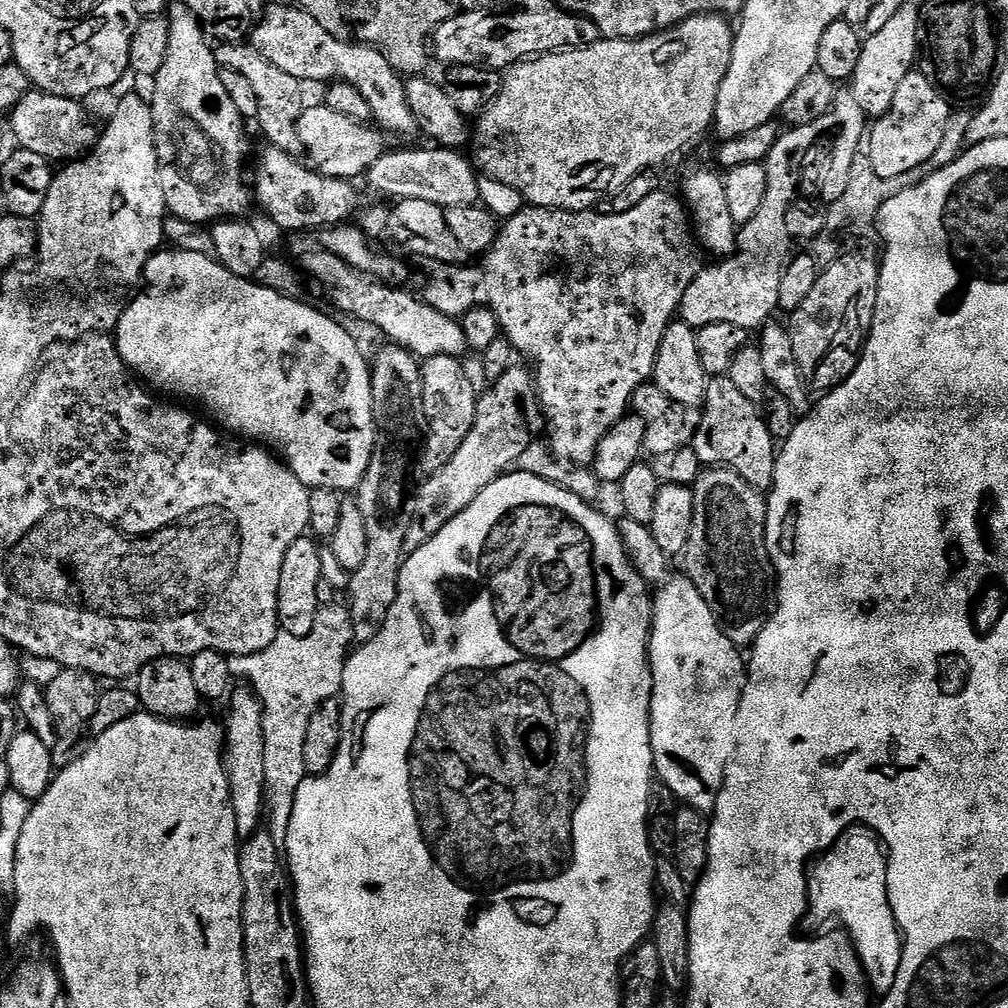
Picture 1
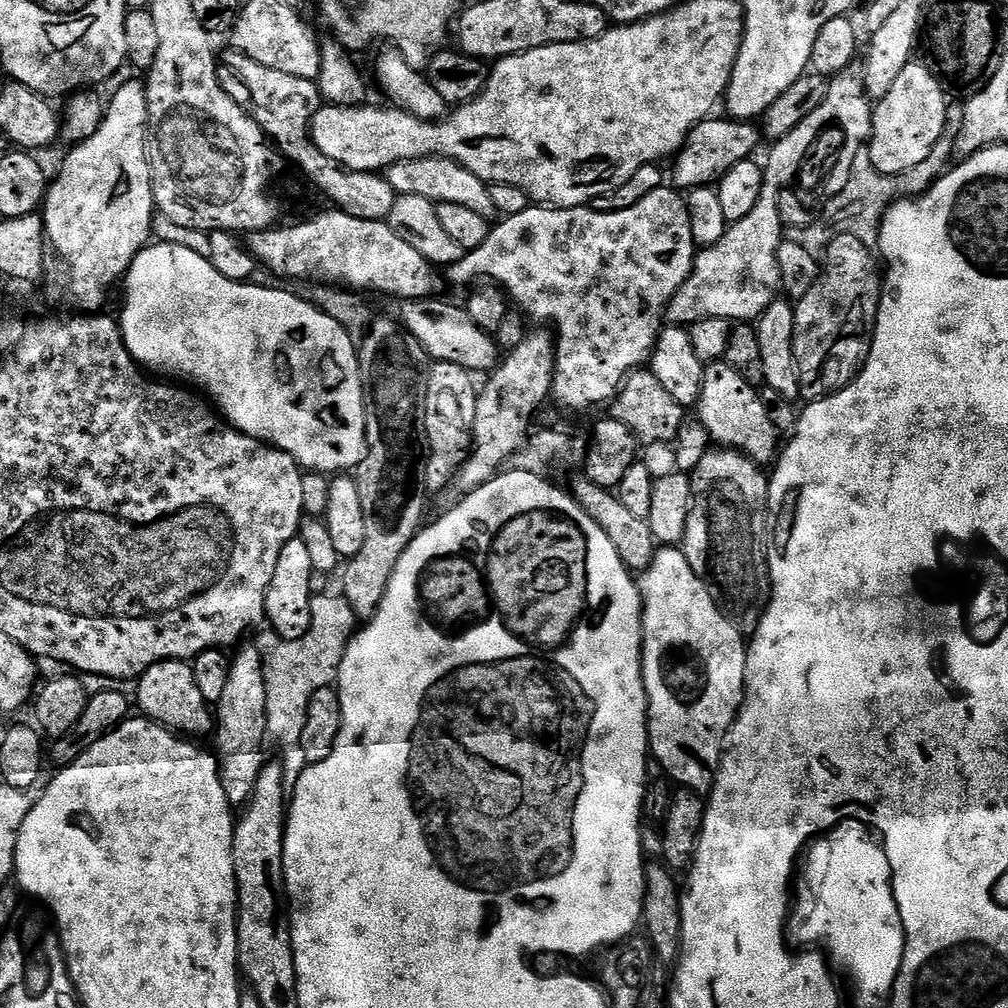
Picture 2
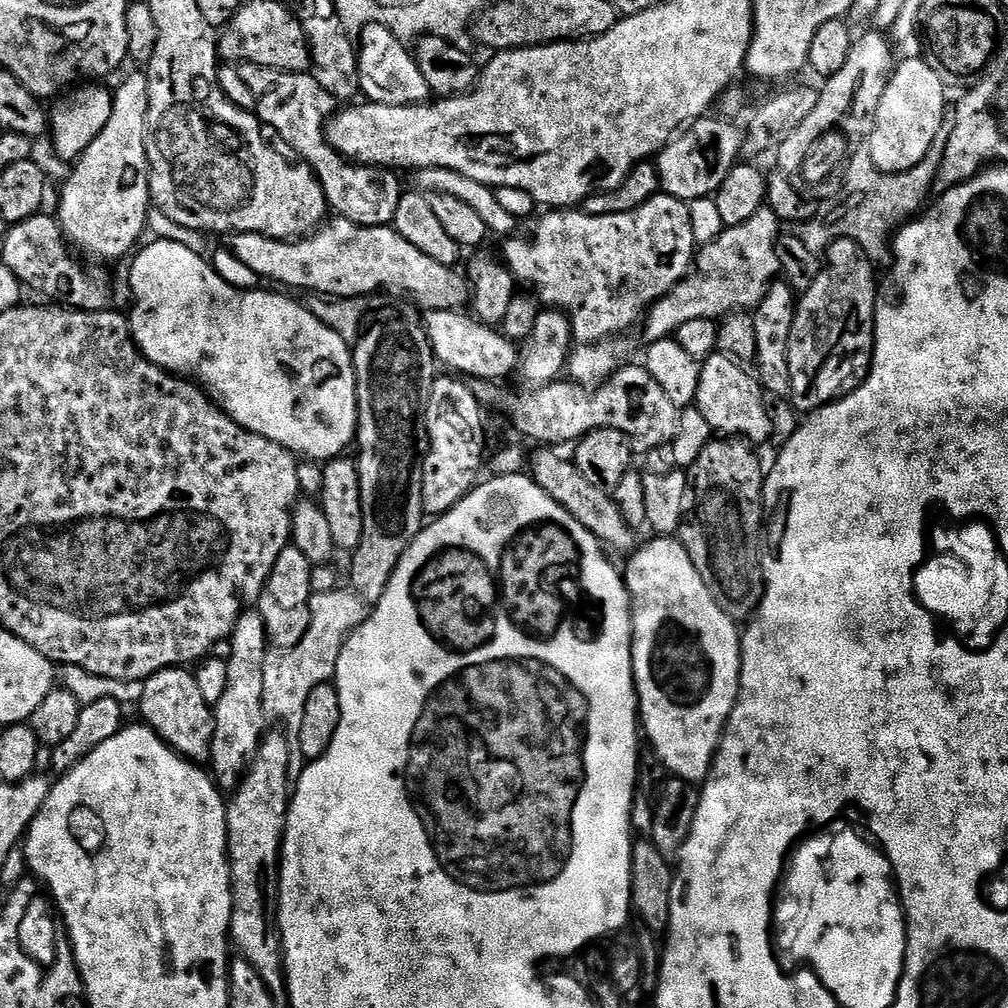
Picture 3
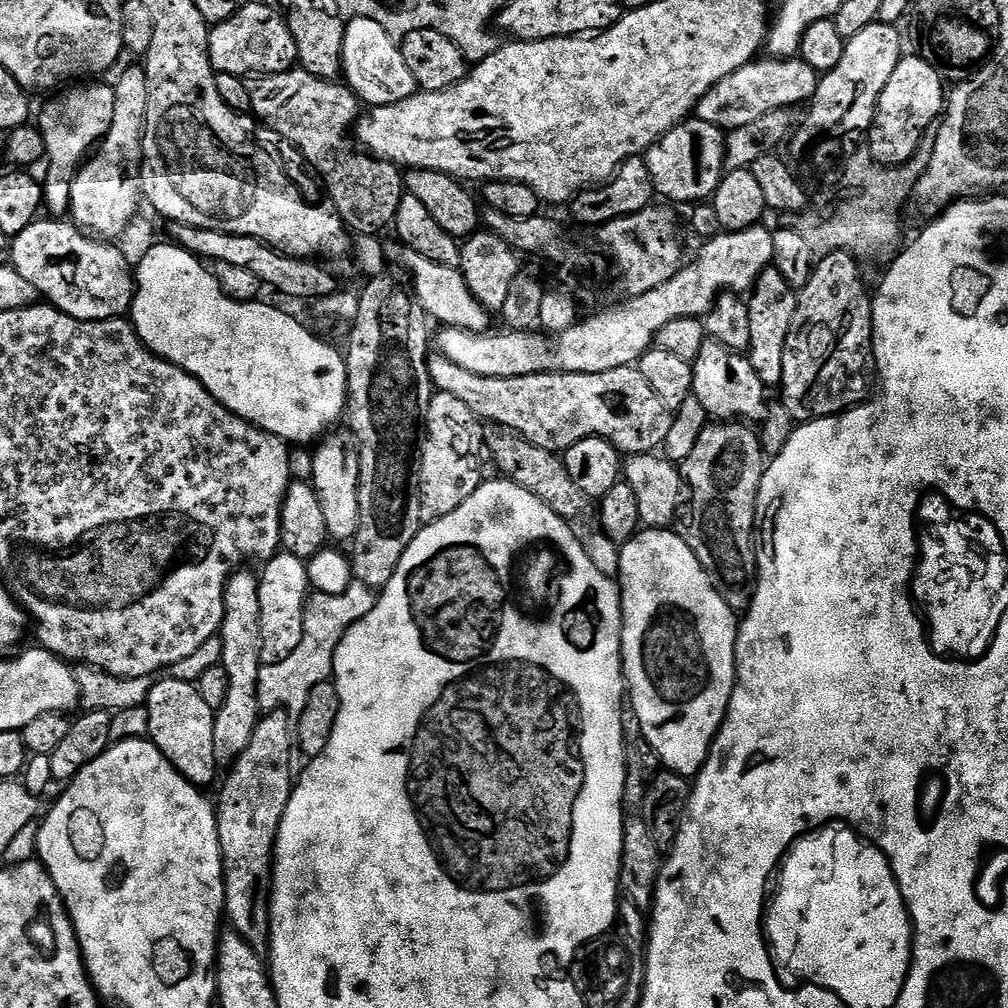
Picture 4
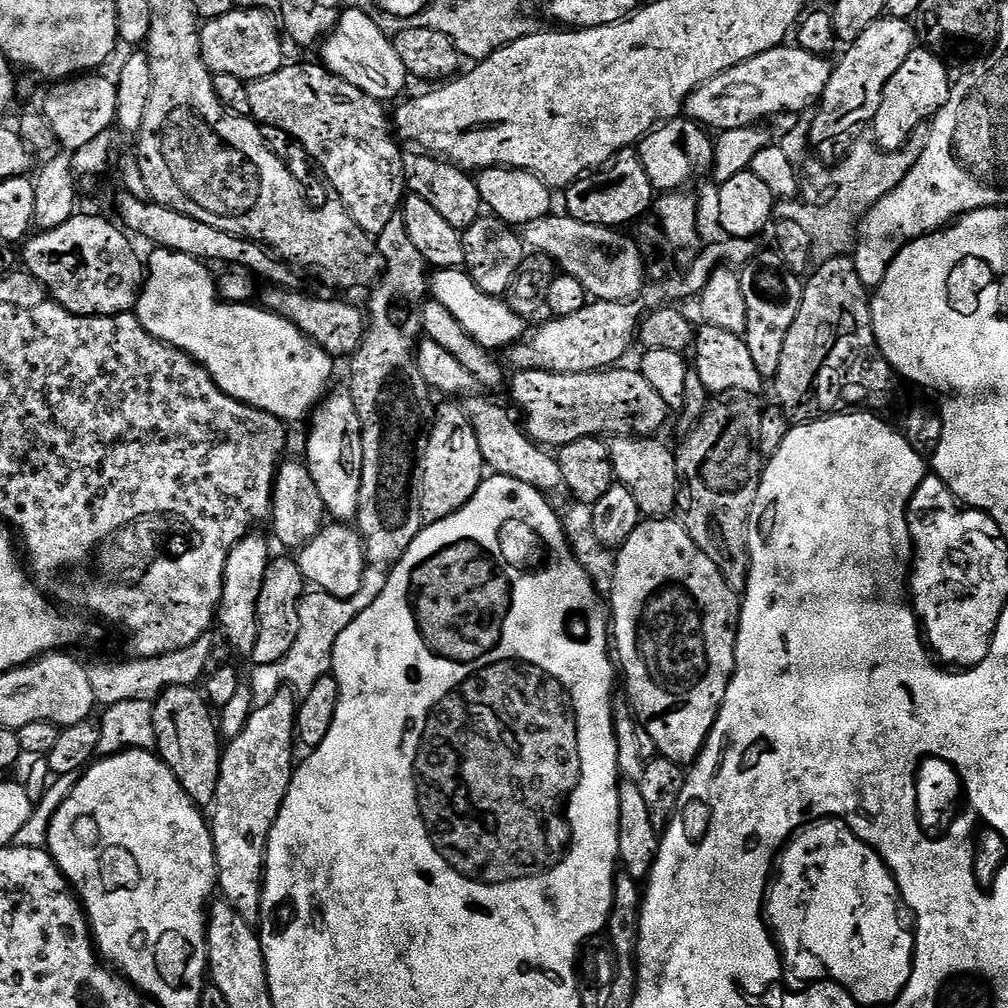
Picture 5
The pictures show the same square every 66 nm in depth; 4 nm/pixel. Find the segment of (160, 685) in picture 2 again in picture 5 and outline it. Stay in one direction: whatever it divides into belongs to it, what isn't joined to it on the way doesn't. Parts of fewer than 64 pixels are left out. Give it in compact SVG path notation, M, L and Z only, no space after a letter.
M186 685L166 689L153 703L155 751L164 765L178 778L182 790L201 810L216 803L222 737L217 717L199 687Z

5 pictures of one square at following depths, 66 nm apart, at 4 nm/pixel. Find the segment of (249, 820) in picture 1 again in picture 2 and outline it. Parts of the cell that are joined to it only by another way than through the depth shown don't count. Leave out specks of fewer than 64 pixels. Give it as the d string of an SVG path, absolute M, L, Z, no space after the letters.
M247 644L239 649L241 652L237 656L231 657L230 678L226 681L226 687L222 689L222 698L214 706L214 755L216 763L220 765L222 790L226 790L228 803L233 806L247 805L252 799L258 774L266 763L264 744L266 745L268 734L268 719L264 662L262 652L254 645Z

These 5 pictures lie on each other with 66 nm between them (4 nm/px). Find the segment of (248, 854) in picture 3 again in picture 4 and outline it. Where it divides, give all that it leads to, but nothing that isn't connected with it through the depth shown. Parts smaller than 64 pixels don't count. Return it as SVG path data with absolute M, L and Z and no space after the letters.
M277 710L261 715L256 723L254 738L250 746L242 750L236 763L227 769L228 777L219 785L220 800L216 804L218 838L224 859L224 910L227 923L254 950L267 953L272 939L272 873L274 853L278 848L280 823L288 814L288 803L294 799L294 779L292 780L292 752L294 753L294 728L287 712Z

